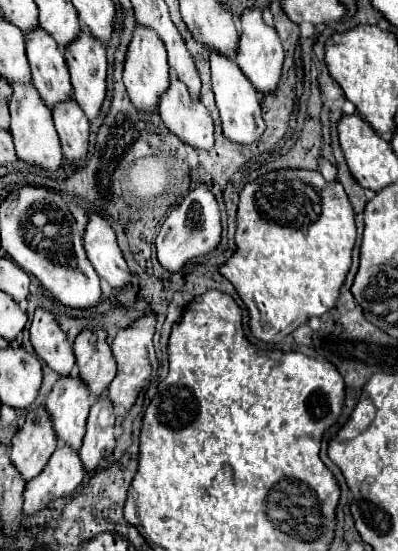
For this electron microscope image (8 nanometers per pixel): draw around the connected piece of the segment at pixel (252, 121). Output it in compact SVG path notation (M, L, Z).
M211 51L211 81L213 81L217 109L221 113L223 135L237 145L251 145L251 143L259 141L261 135L265 133L265 123L261 117L261 103L257 99L255 87L241 73L237 63L233 59L227 59L227 57Z

